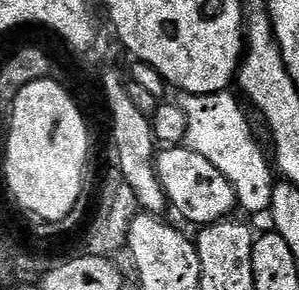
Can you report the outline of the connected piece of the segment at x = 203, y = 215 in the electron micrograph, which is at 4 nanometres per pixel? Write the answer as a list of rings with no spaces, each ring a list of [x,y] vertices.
[[[184,145],[163,149],[157,155],[158,179],[166,193],[166,201],[182,218],[187,218],[194,228],[210,226],[213,222],[229,219],[238,206],[237,192],[223,172]]]

